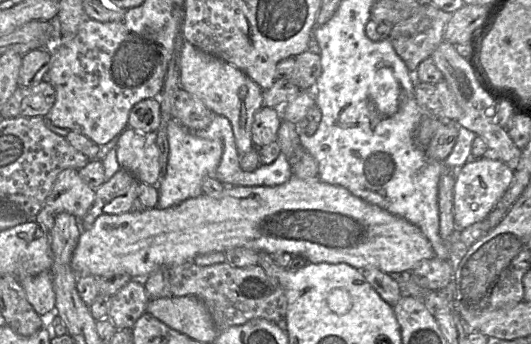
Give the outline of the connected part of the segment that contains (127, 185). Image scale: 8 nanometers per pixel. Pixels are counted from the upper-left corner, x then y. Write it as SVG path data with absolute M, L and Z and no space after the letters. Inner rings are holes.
M125 169L100 186L95 192L95 199L88 213L81 220L81 229L91 228L96 219L103 214L119 215L132 210L138 197L138 179Z

